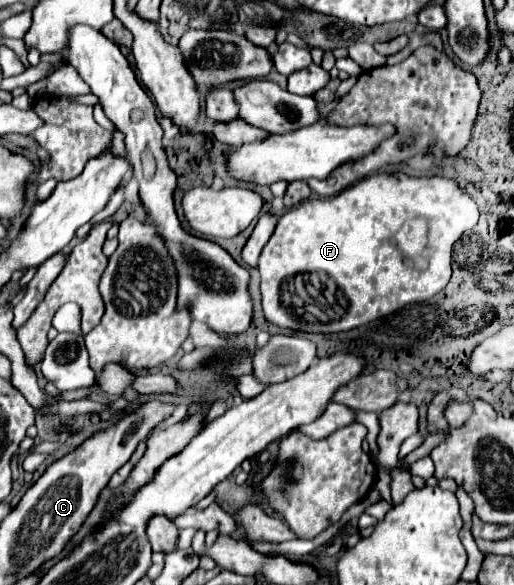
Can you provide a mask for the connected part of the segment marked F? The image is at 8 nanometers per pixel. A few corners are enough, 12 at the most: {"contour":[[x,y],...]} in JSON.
{"contour":[[378,172],[286,210],[258,262],[326,272],[348,332],[430,300],[480,218],[454,180]]}

